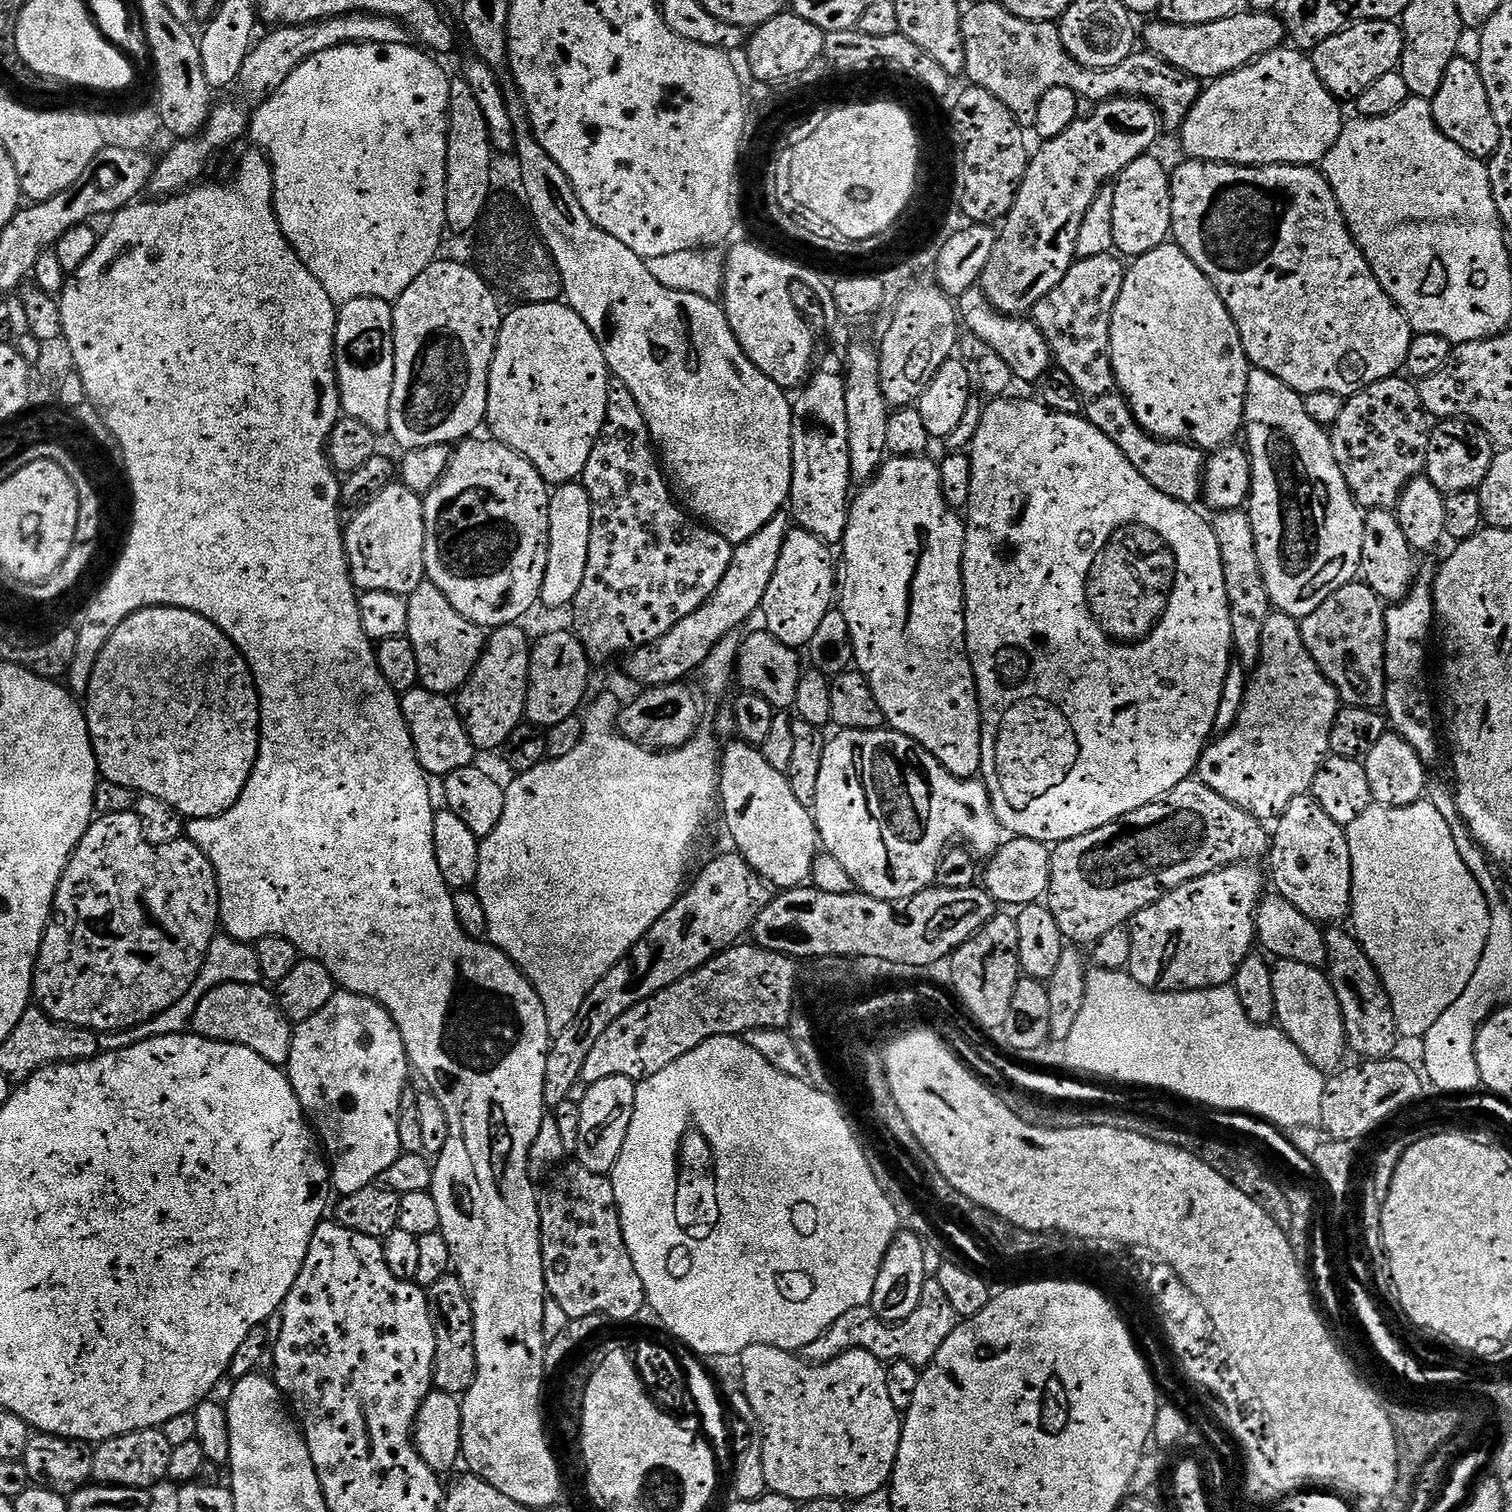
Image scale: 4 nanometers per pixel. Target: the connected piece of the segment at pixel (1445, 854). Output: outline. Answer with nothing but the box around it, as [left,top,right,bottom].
[1346,799,1490,1041]

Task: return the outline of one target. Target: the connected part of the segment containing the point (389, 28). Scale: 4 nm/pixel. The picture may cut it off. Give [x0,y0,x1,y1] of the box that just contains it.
[238,12,410,102]

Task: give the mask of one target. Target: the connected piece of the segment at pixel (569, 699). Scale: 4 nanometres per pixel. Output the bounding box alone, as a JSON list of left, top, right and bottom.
[526,630,590,730]

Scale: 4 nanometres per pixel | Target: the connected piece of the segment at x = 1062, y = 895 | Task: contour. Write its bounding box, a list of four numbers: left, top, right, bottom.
[1046,778,1270,946]

